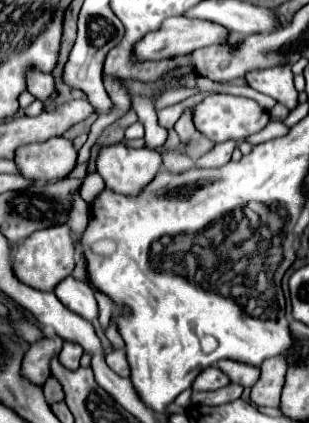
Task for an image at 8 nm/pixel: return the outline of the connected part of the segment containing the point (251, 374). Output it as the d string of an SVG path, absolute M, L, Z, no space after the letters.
M238 361L220 363L220 369L230 377L230 381L234 381L234 383L238 383L242 387L252 387L258 381L258 377L260 377L260 369L258 367L246 365L246 363L238 363Z

